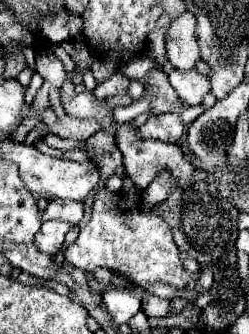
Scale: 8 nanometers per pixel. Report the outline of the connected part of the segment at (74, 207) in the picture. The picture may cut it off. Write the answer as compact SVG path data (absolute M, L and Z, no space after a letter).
M52 199L48 203L48 207L44 211L40 211L40 219L42 221L50 221L50 219L60 219L60 221L68 221L68 223L78 223L84 215L82 203L78 201L62 201L62 199Z

